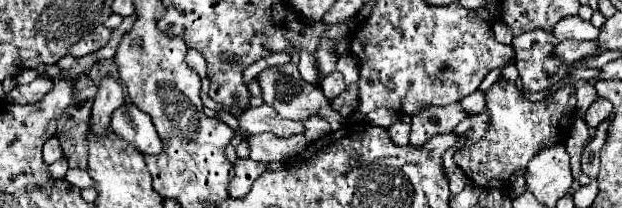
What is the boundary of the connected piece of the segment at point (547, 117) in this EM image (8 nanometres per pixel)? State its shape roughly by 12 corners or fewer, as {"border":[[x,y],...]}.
{"border":[[486,92],[490,128],[454,162],[480,188],[508,186],[536,152],[566,140],[576,94],[530,102]]}

